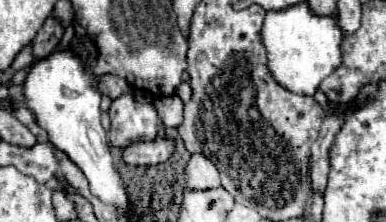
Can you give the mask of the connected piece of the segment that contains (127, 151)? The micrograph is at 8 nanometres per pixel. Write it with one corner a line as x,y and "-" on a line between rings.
155,139
147,143
133,143
123,149
123,161
127,165
157,165
169,159
175,143
169,139

